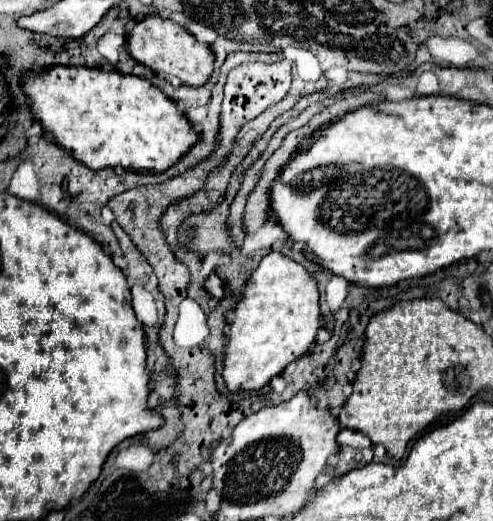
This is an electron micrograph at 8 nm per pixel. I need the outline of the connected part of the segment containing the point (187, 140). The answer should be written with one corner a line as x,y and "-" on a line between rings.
51,66
49,70
35,70
33,74
23,74
21,76
21,92
25,94
27,102
29,102
29,110
33,114
33,118
41,124
43,132
53,134
57,146
61,146
65,152
69,152
71,158
75,158
77,162
85,164
91,170
101,170
101,168
113,168
113,166
123,166
125,170
131,172
163,172
165,168
169,168
171,164
175,164
195,142
197,142
197,132
191,128
189,120
185,118
183,112
179,112
173,104
173,100
169,100
157,86
153,86
147,80
141,80
137,76
125,76
121,72
115,70
103,70
103,68
89,68
89,66

